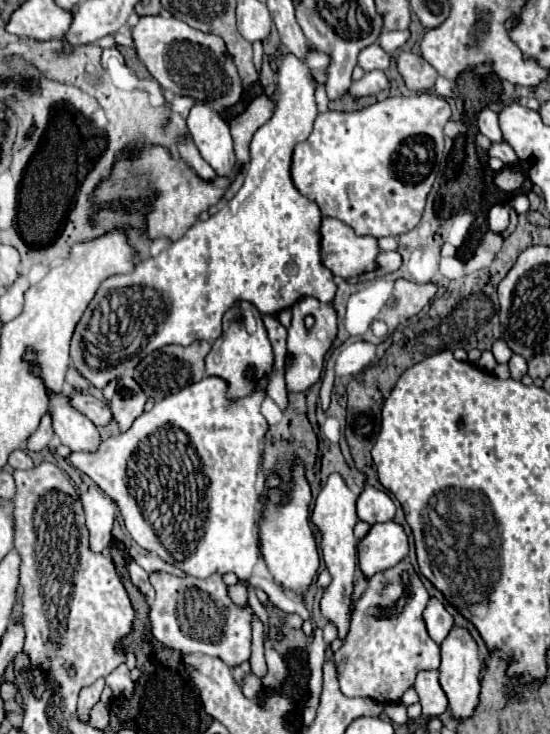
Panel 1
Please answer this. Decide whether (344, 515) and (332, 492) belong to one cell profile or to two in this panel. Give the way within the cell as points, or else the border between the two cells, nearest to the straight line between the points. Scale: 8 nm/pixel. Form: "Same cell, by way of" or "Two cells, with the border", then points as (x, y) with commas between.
Same cell, by way of (349, 510)

